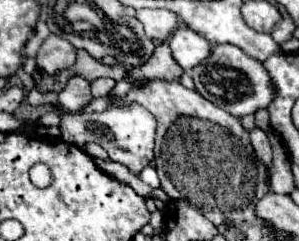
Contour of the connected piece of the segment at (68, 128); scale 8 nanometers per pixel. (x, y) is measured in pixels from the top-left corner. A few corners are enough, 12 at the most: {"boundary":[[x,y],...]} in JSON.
{"boundary":[[141,104],[61,114],[67,144],[99,144],[141,172],[155,116]]}

